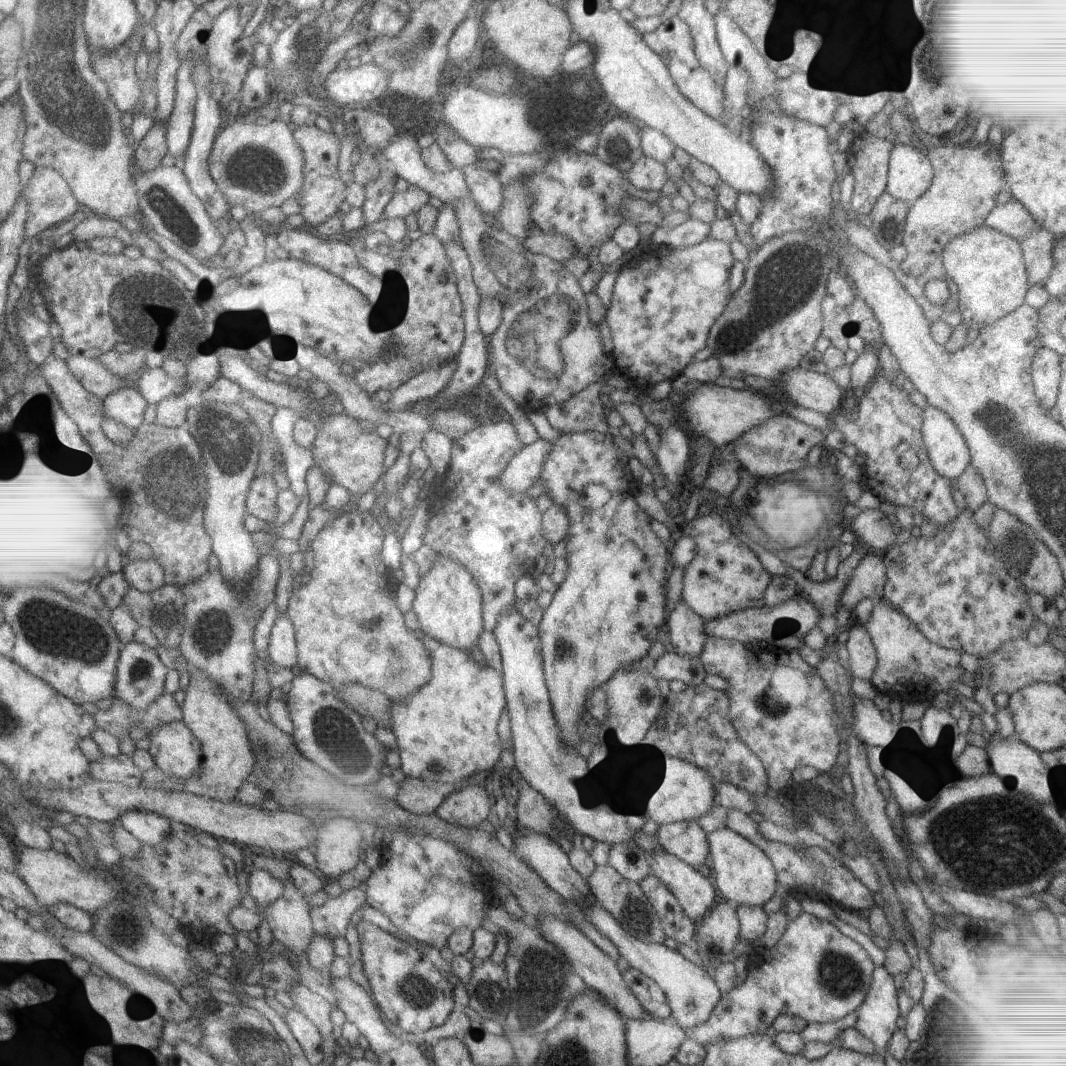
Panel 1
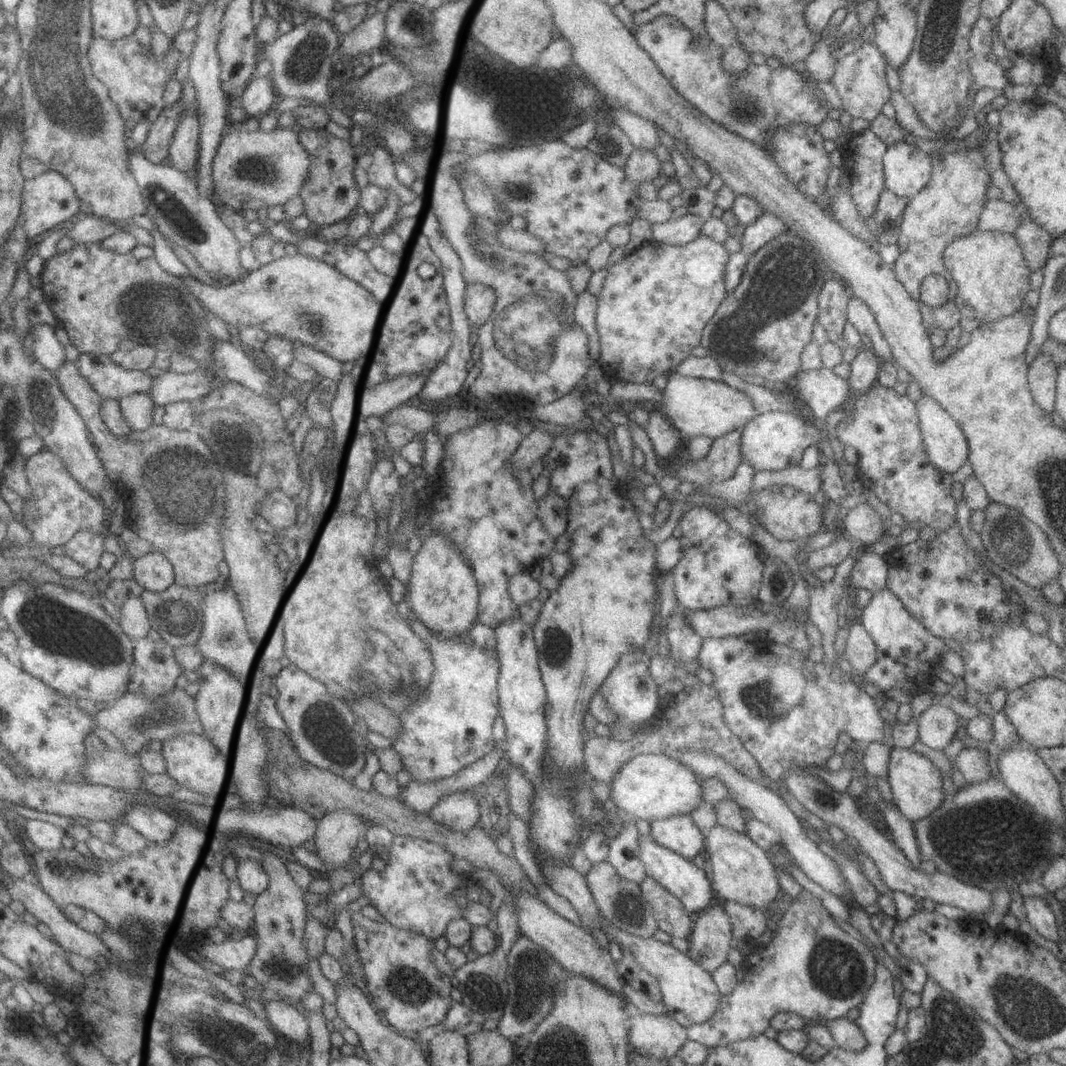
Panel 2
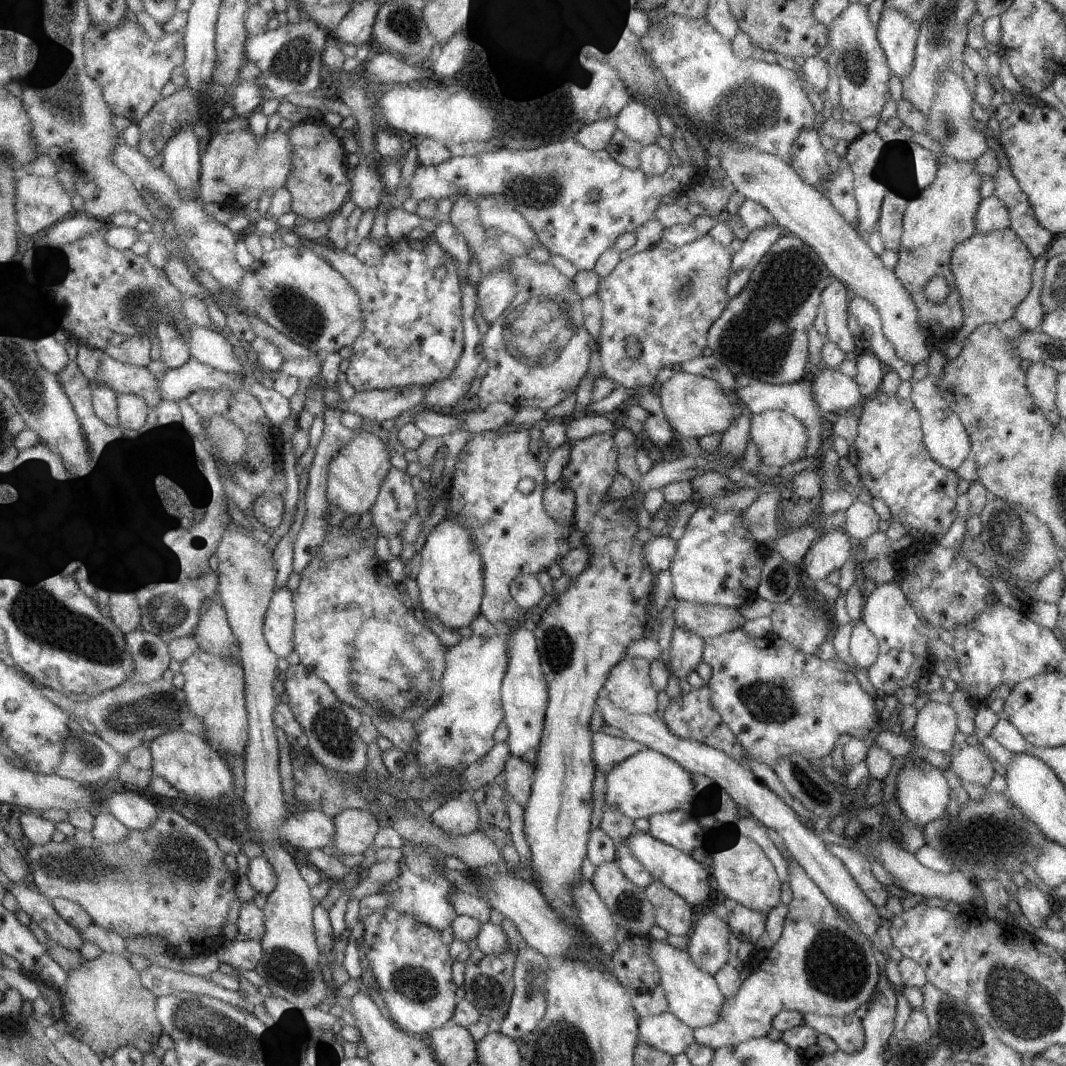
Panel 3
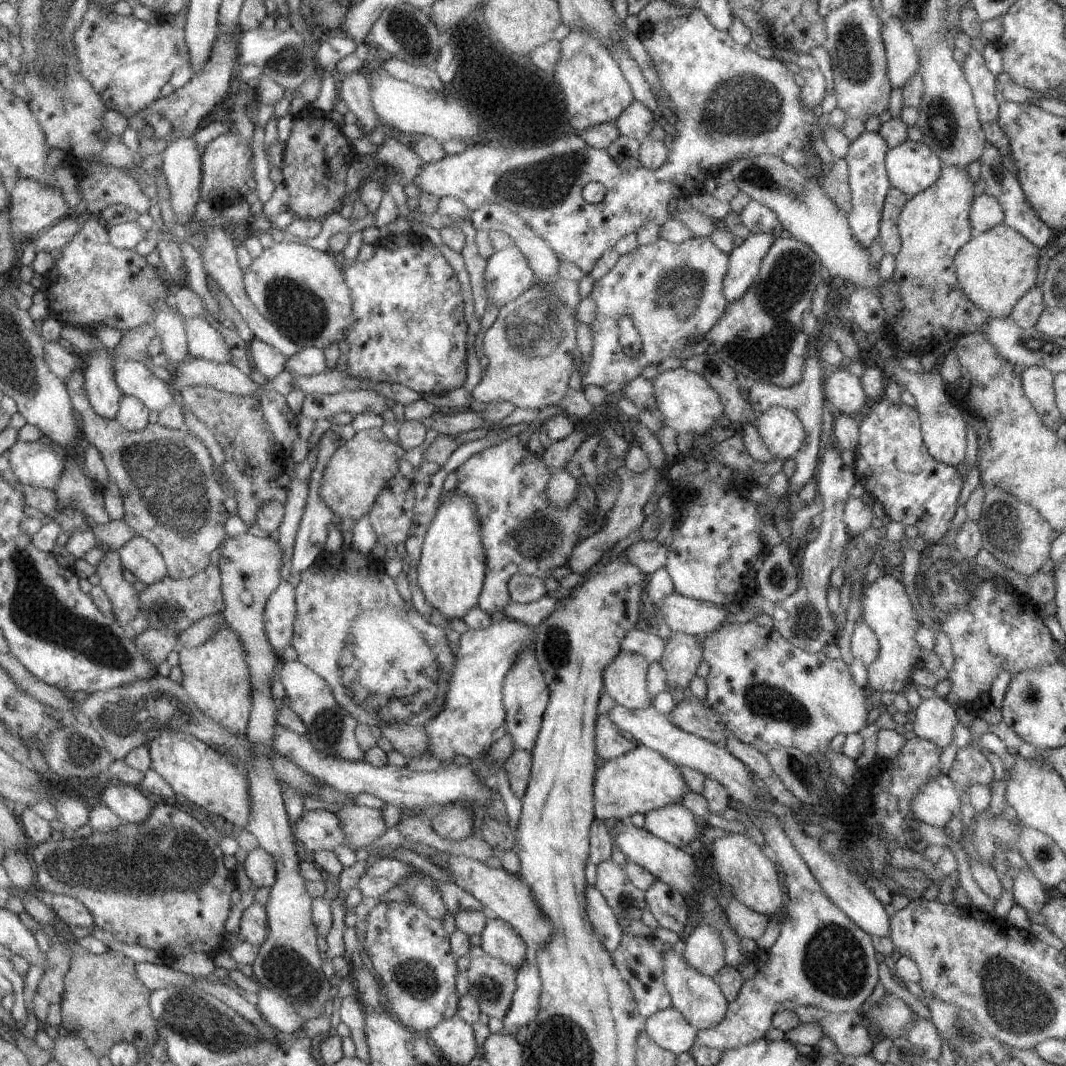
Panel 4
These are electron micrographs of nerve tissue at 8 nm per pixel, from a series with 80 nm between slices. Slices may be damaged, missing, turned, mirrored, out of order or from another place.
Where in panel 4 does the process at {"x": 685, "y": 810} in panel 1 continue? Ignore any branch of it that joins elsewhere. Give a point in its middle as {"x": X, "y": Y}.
{"x": 636, "y": 783}

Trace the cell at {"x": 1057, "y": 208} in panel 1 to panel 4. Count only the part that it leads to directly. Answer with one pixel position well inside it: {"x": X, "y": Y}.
{"x": 1042, "y": 145}

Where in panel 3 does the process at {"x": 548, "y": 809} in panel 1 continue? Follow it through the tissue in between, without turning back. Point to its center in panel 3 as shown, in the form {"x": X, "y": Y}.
{"x": 517, "y": 775}

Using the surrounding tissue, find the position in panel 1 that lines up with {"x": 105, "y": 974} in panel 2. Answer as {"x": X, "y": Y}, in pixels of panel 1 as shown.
{"x": 93, "y": 970}

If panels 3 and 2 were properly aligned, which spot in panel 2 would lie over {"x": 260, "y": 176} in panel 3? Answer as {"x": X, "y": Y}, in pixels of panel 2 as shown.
{"x": 268, "y": 179}

